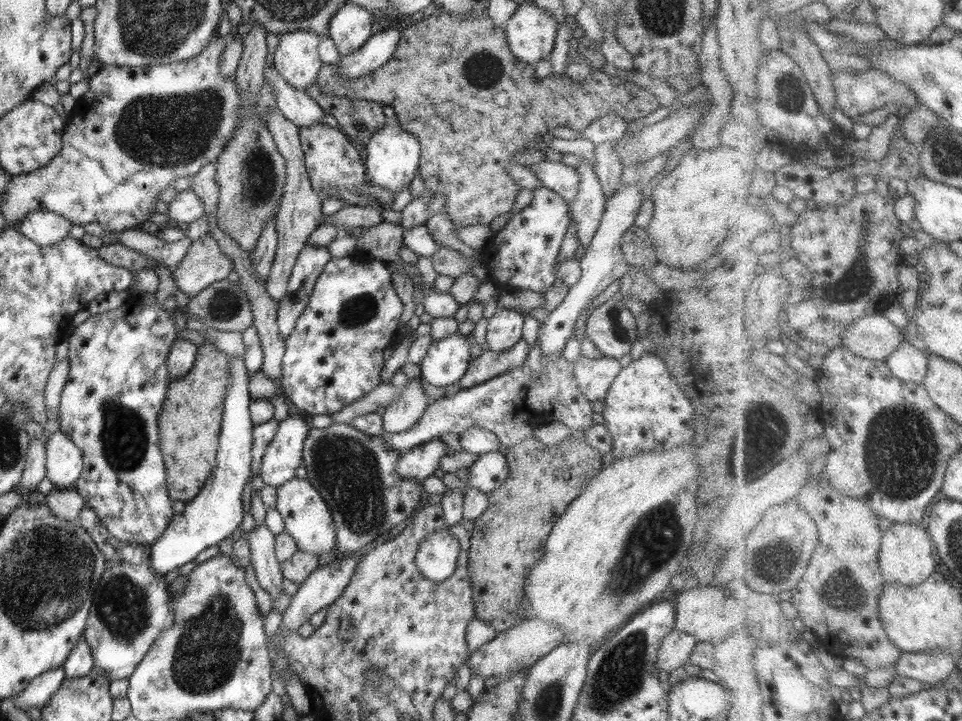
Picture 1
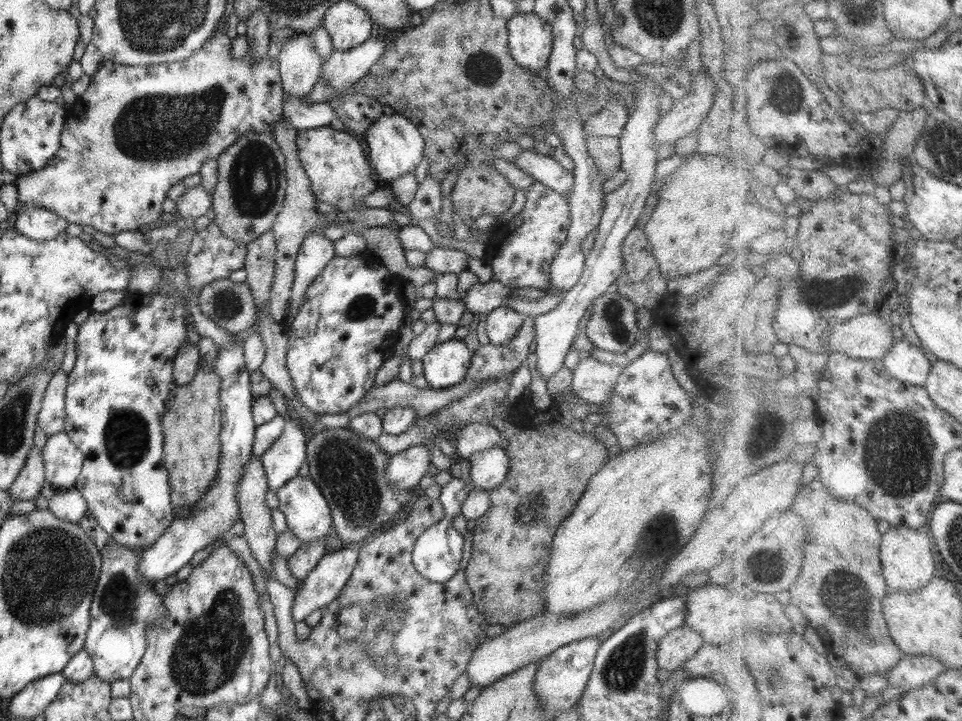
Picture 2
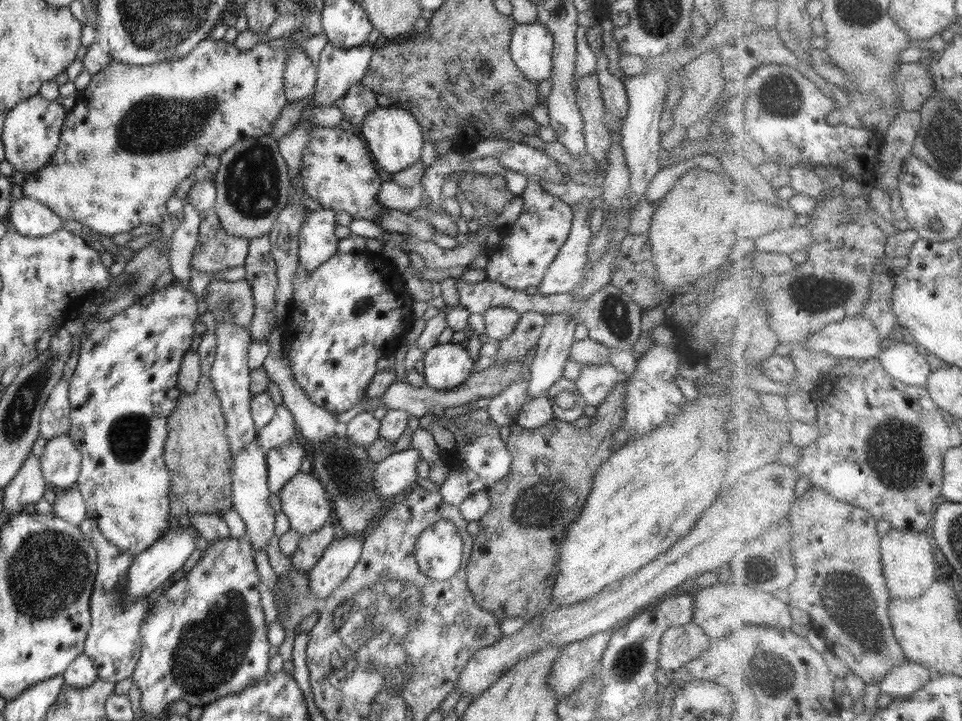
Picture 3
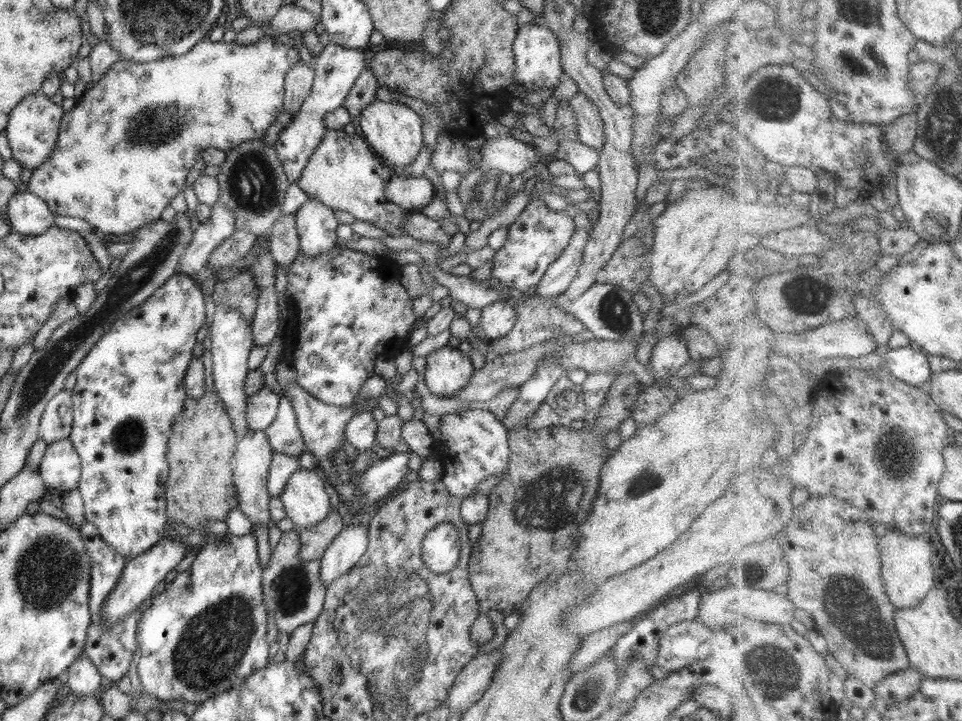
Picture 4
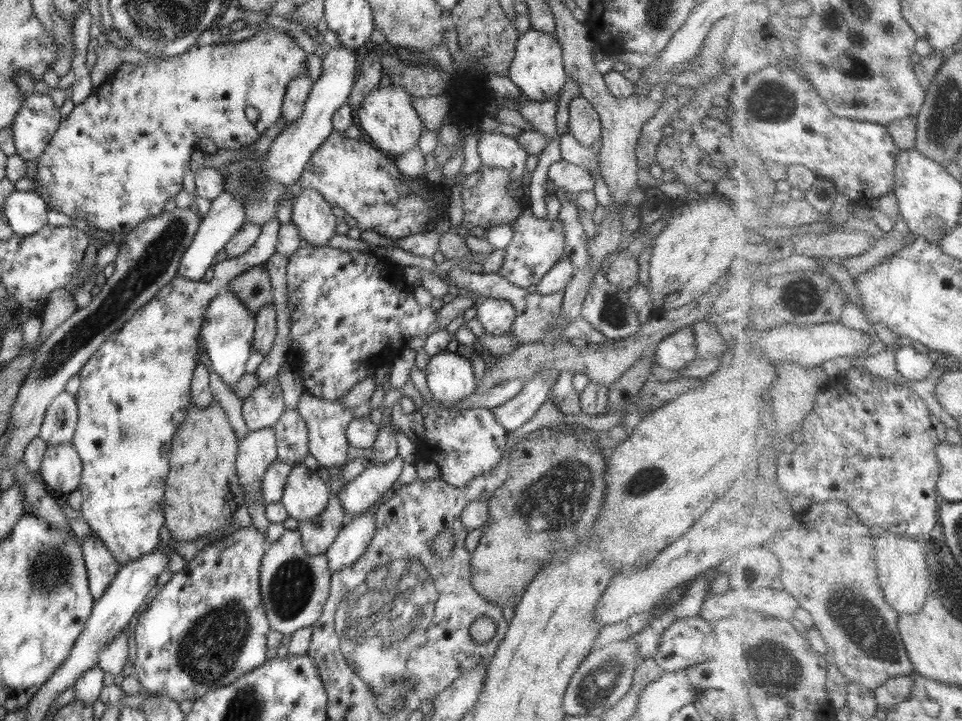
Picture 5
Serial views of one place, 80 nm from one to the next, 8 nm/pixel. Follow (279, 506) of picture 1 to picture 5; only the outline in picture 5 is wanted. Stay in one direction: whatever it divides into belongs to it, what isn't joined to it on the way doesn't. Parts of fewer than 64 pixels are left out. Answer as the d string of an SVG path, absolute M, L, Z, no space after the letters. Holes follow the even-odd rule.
M303 464L296 465L290 471L284 486L282 504L289 517L298 522L312 521L320 517L330 501L332 492L316 470L312 471Z

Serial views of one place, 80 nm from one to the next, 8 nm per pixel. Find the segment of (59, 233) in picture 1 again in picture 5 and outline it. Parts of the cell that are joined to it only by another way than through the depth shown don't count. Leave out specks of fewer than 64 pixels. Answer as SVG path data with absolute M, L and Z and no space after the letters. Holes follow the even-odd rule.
M15 190L8 195L1 211L16 235L36 234L48 224L47 202L35 191Z

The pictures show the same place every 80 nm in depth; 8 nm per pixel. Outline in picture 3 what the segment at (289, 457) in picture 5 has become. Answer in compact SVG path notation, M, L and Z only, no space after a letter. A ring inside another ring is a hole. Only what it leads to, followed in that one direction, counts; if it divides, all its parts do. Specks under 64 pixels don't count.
M283 405L277 407L274 418L256 435L258 445L262 452L286 446L294 437L298 437L292 413Z

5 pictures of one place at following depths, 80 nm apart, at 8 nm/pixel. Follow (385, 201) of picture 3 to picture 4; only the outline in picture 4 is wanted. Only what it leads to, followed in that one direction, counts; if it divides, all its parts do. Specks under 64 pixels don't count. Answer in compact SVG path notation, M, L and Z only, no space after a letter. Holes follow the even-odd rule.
M393 175L387 180L387 199L409 210L421 212L436 196L430 180L422 177L397 177Z

